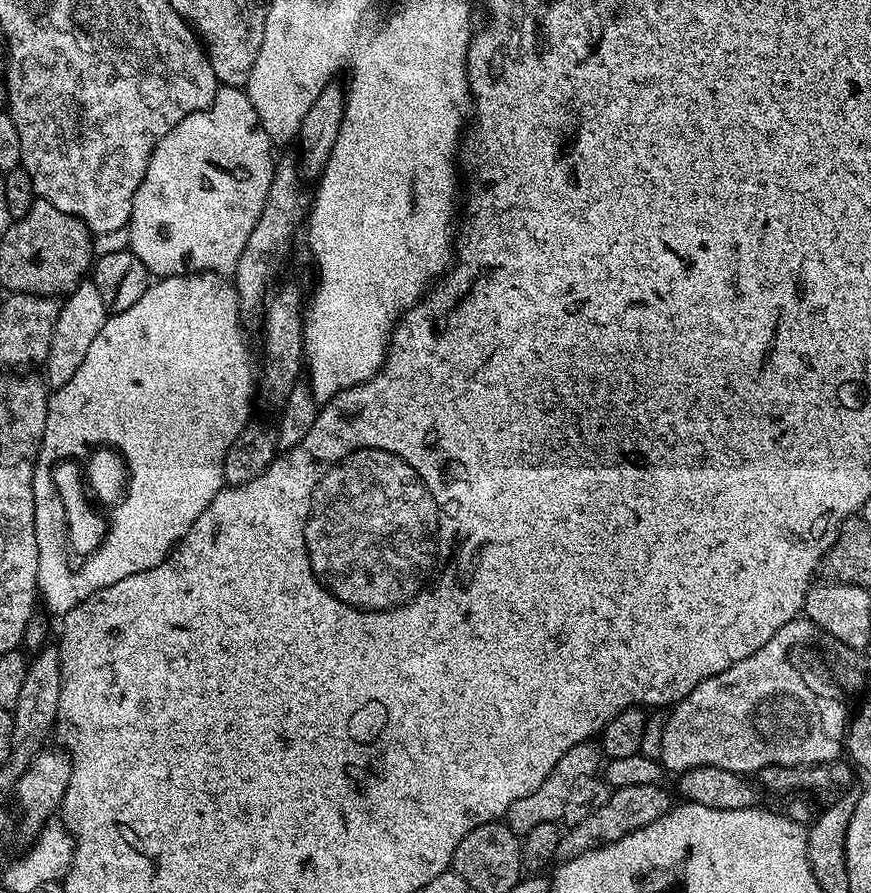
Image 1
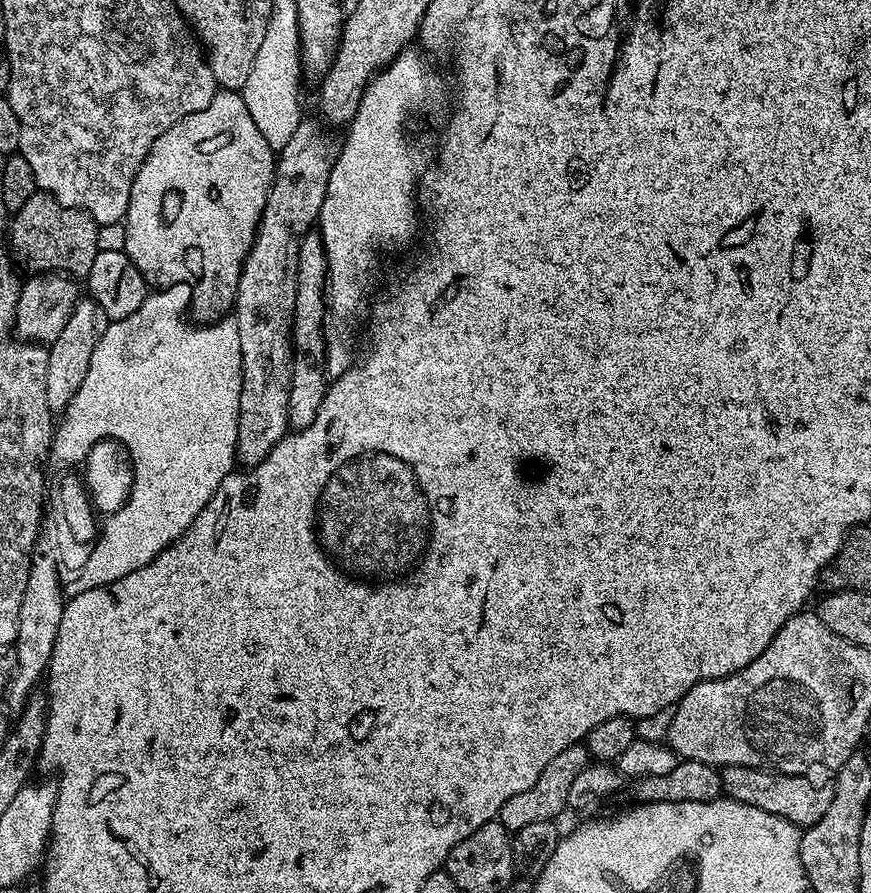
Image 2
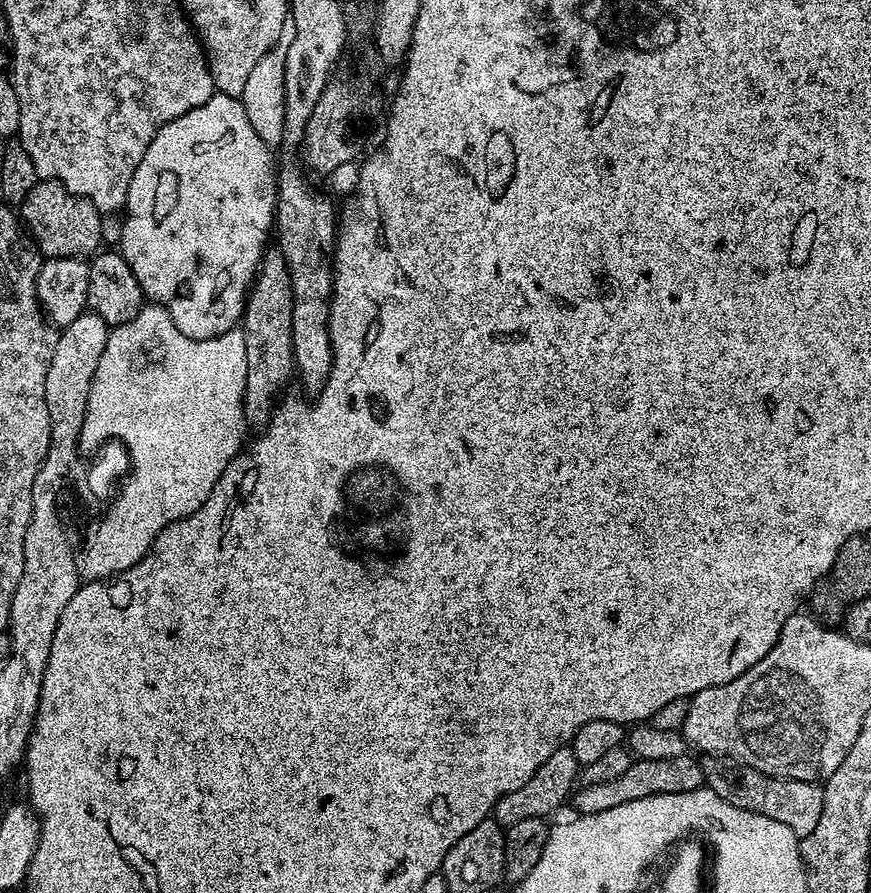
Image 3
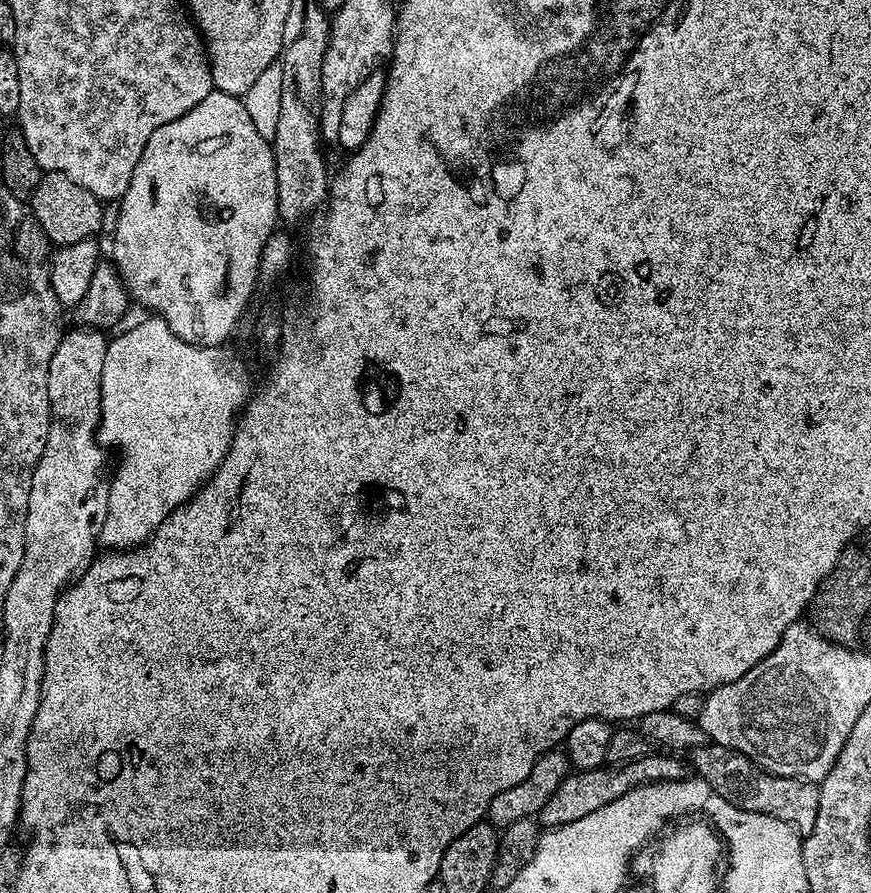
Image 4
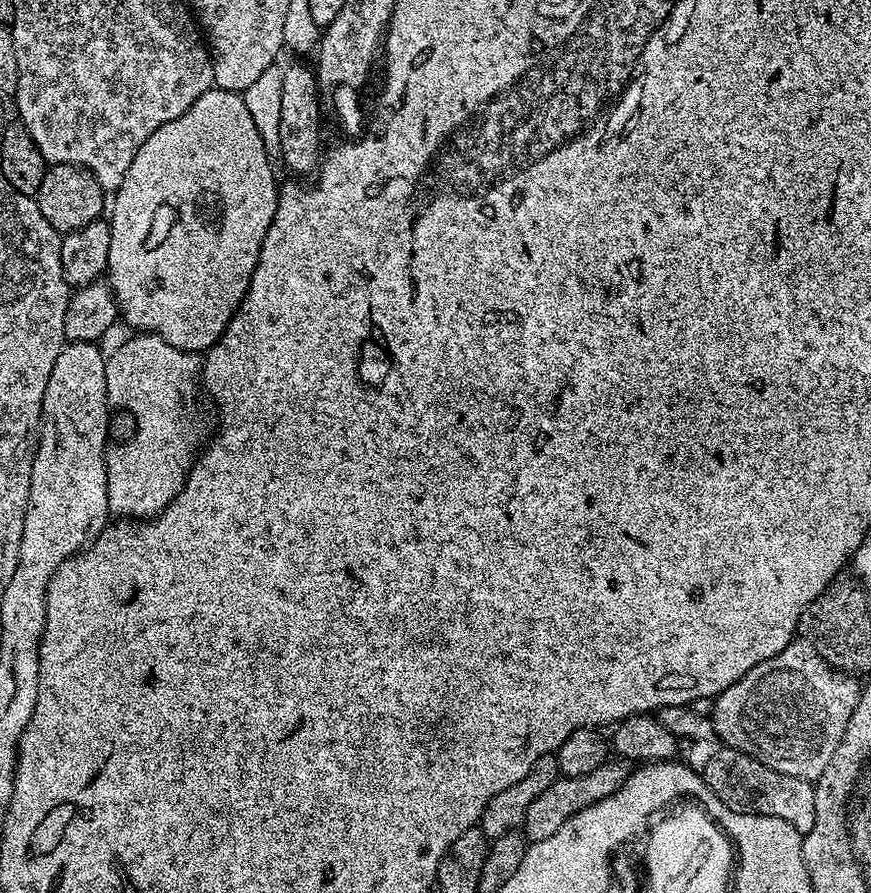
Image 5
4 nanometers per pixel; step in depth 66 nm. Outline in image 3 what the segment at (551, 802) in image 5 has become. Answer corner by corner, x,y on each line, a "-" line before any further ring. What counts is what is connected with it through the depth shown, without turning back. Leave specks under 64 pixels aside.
685,752
672,759
635,759
618,778
577,787
574,792
575,811
582,816
602,814
602,810
611,810
613,806
622,806
626,802
635,802
636,799
652,797
654,794
689,793
690,790
701,788
704,784
703,765
695,755
691,755

